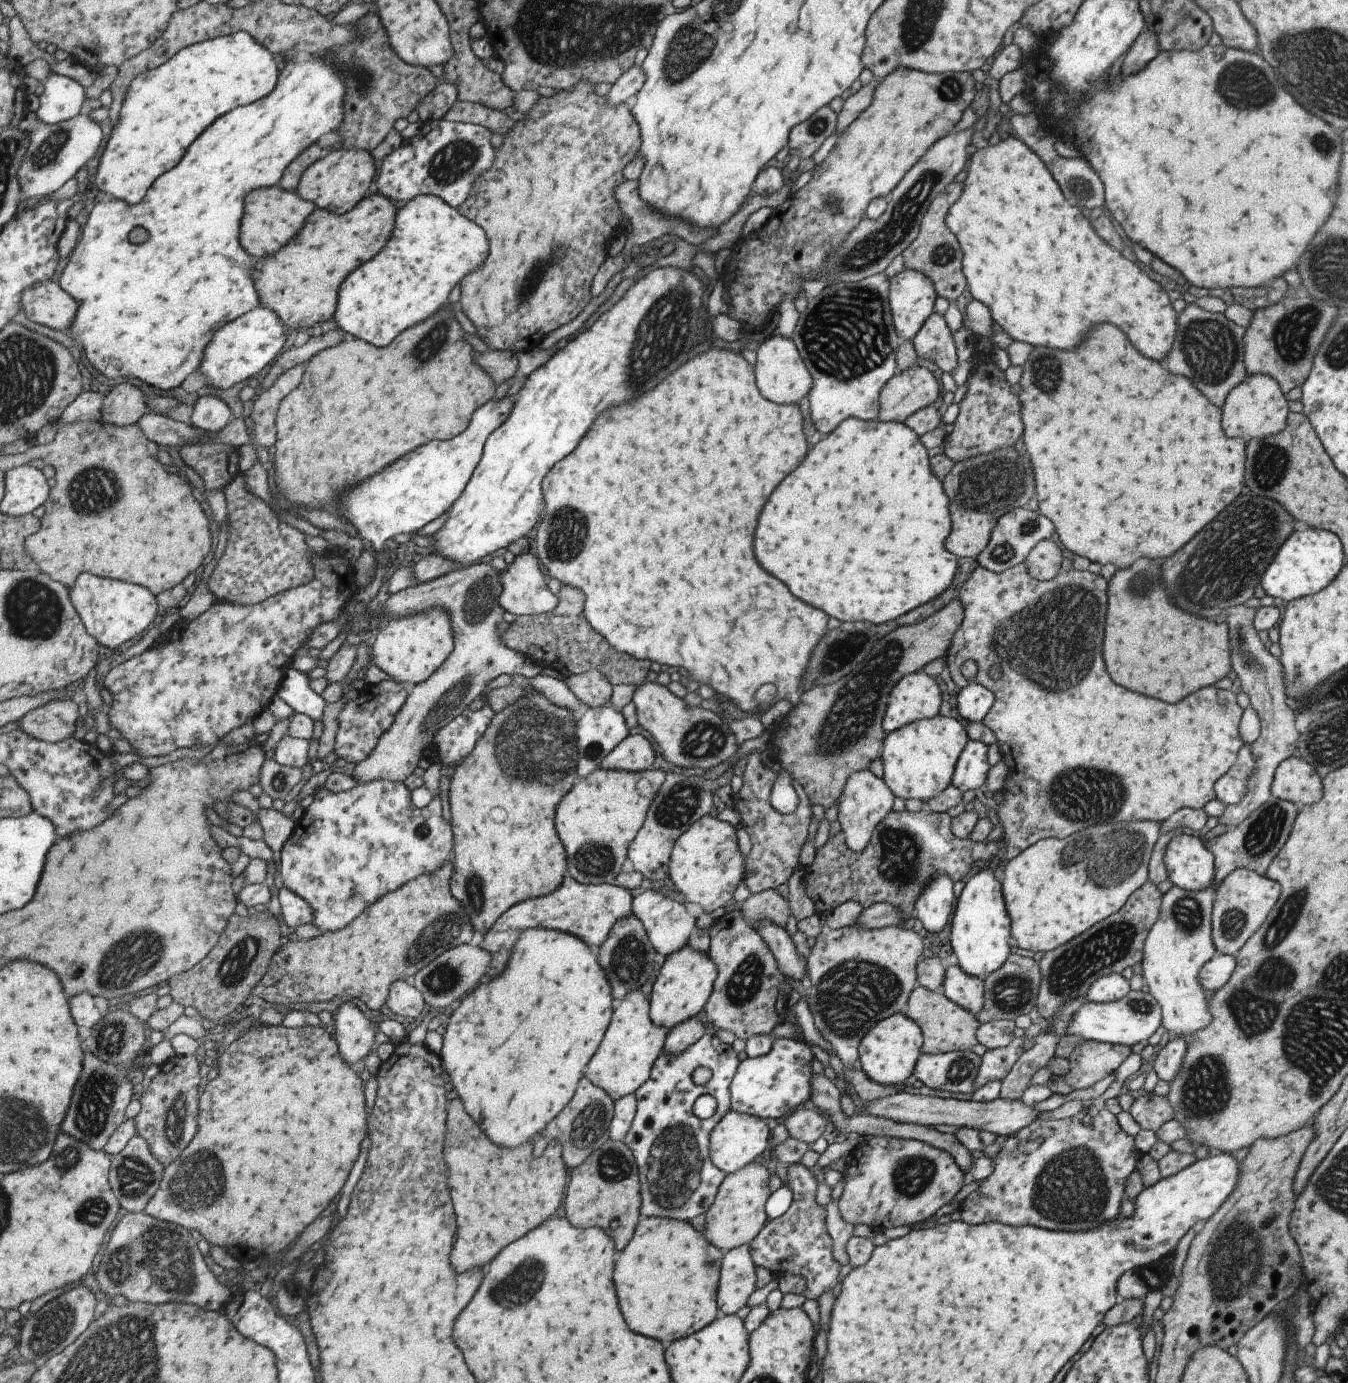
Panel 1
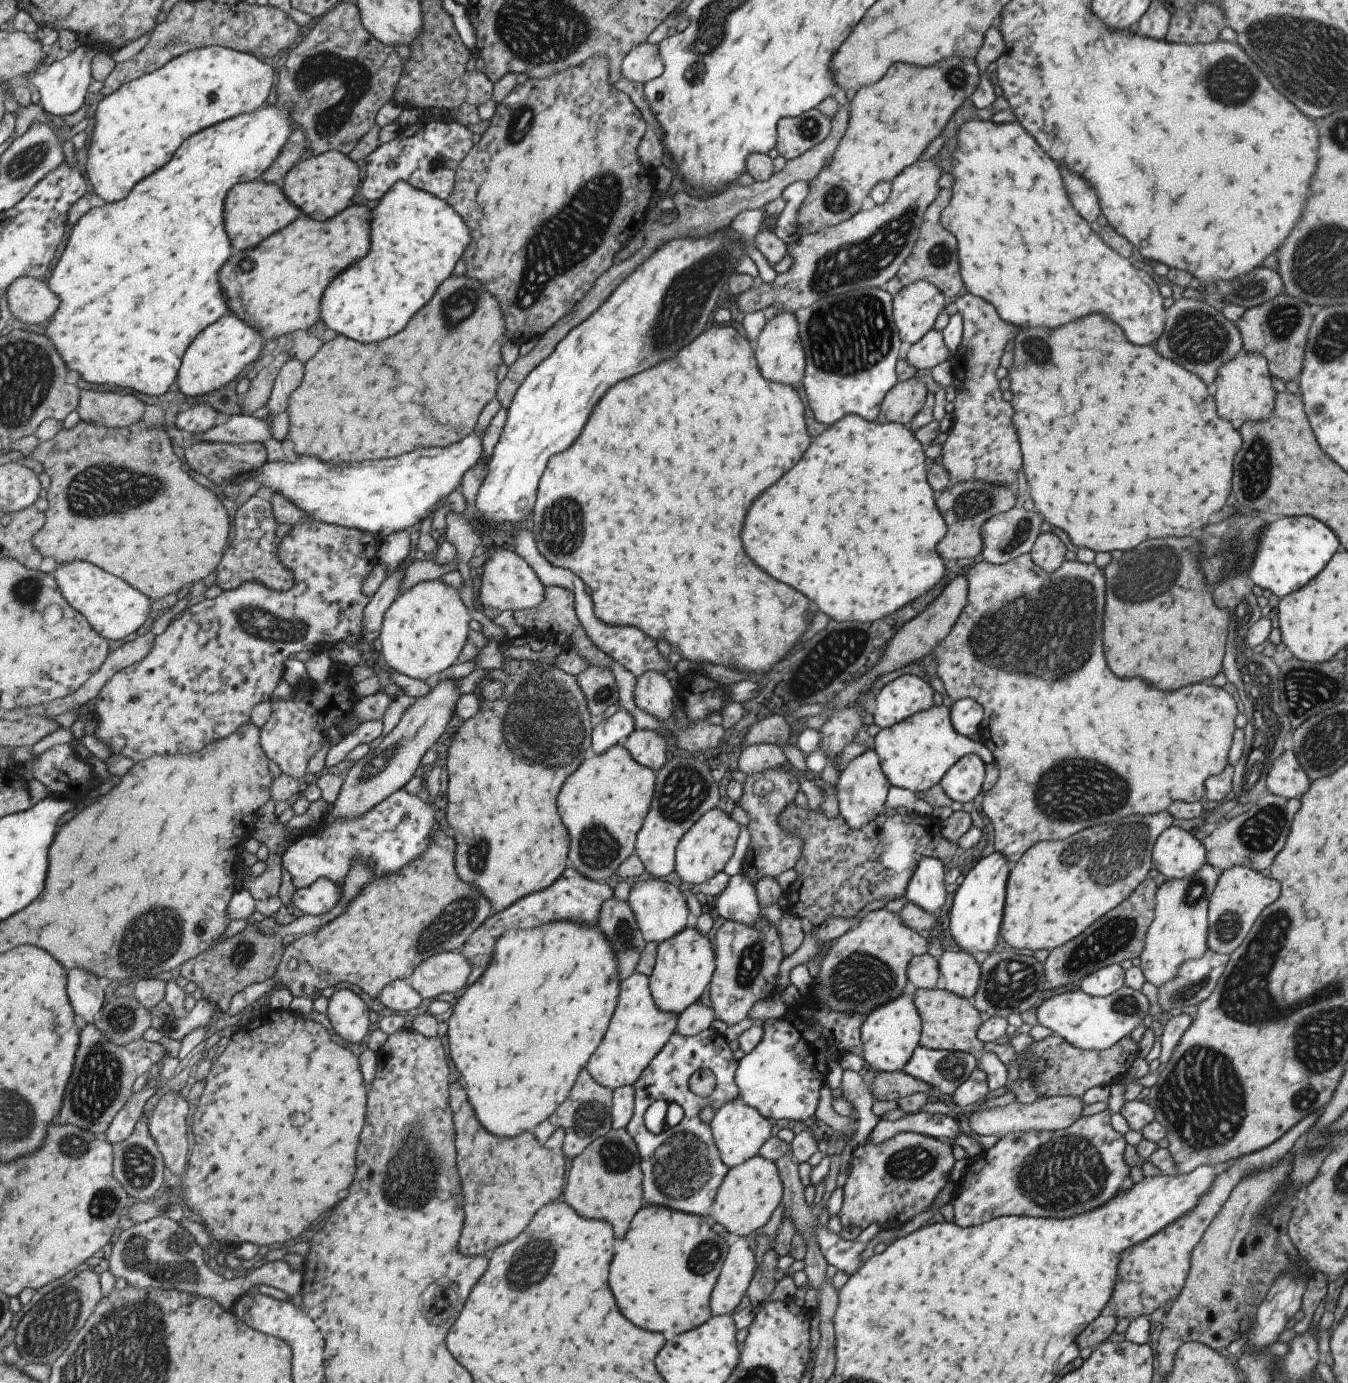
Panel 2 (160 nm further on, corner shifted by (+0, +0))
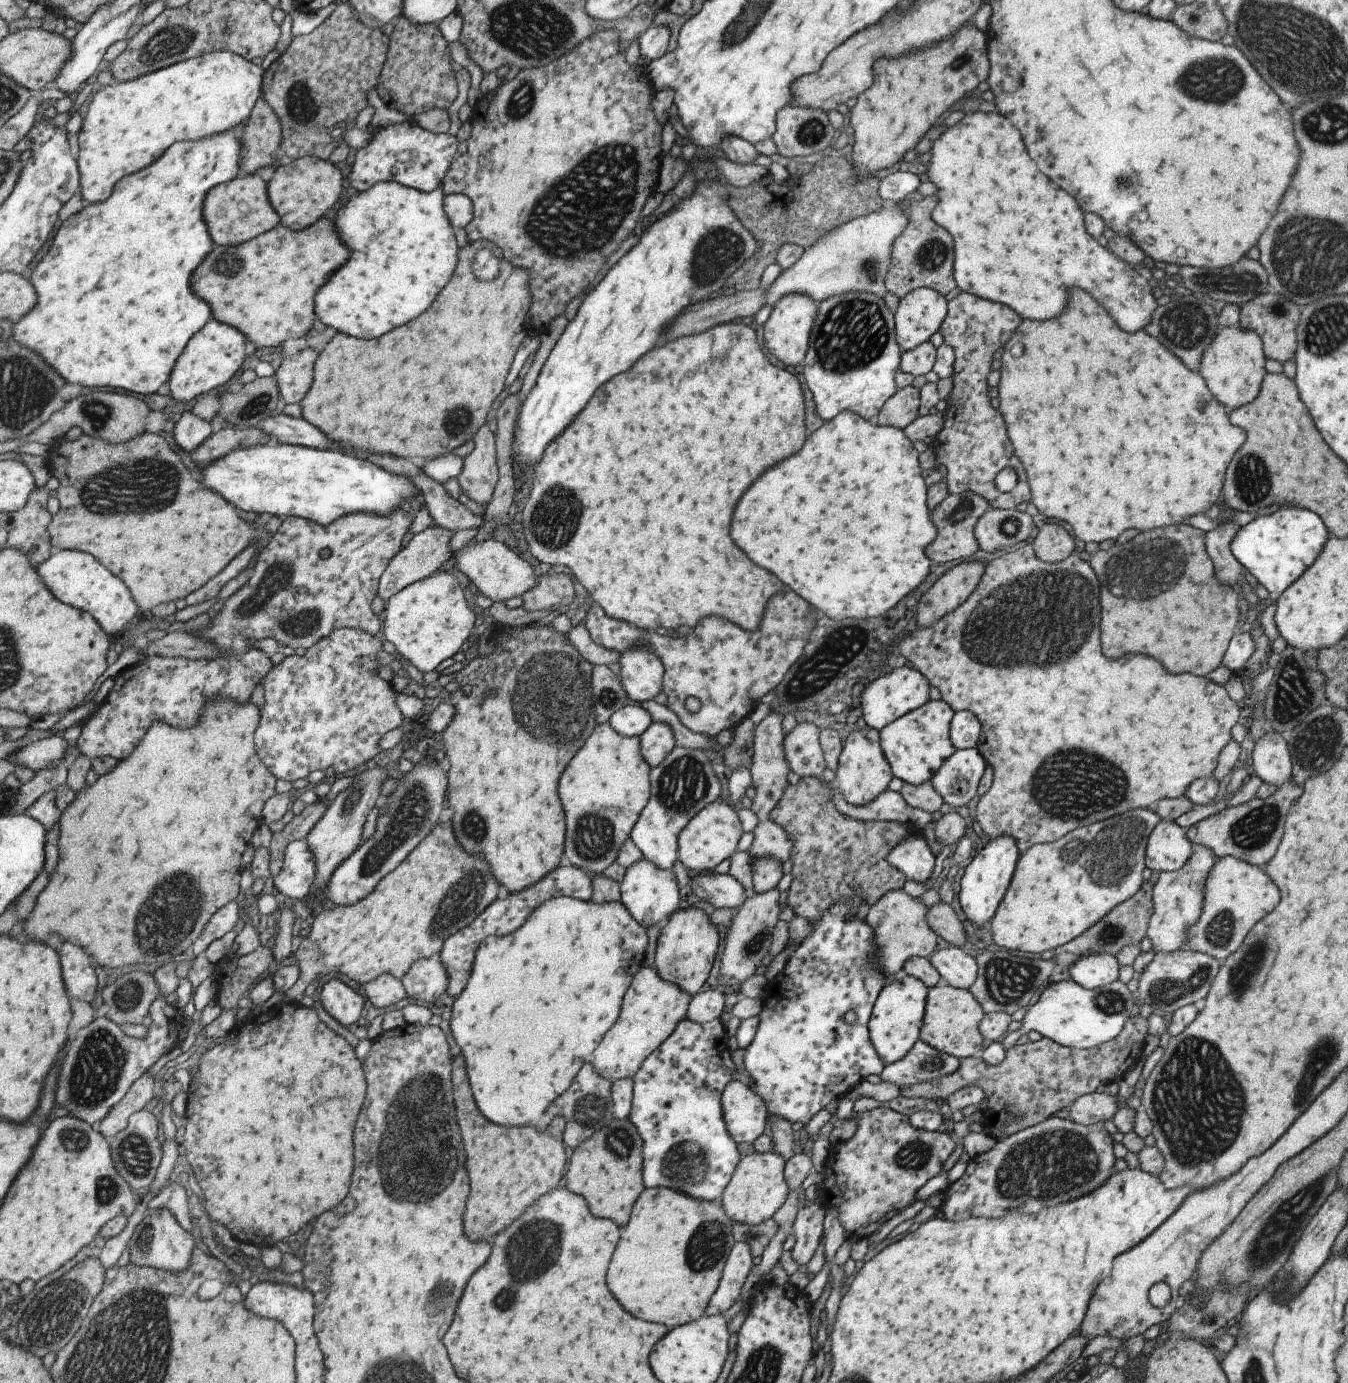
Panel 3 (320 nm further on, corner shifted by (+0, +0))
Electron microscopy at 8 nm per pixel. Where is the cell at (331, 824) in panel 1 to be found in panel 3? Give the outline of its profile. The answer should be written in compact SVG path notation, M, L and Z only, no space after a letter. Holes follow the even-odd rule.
M293 841L284 852L284 867L273 881L278 892L303 900L312 890L316 874L314 852L305 841Z

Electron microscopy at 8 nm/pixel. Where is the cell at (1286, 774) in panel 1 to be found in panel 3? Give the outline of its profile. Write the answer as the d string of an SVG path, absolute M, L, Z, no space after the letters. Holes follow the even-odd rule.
M1271 729L1254 742L1251 762L1251 769L1262 782L1278 788L1285 781L1291 781L1291 763L1285 736Z

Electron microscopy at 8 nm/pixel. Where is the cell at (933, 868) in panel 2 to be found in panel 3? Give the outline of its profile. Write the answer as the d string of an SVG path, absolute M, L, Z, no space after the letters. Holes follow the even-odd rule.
M909 831L887 853L889 864L911 880L927 880L933 868L934 856L921 831Z

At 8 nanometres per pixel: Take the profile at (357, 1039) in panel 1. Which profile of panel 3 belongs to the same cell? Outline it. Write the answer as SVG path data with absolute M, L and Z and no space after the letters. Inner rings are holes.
M337 976L323 986L319 999L326 1012L339 1023L345 1026L353 1022L362 1023L365 1013L363 996L338 980Z

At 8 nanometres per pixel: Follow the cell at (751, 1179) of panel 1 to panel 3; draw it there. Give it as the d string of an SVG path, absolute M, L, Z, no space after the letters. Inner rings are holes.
M752 1150L739 1159L738 1165L730 1176L727 1186L723 1189L719 1201L726 1215L735 1222L756 1225L771 1218L788 1193L787 1185L783 1180L784 1158L773 1151L757 1152Z

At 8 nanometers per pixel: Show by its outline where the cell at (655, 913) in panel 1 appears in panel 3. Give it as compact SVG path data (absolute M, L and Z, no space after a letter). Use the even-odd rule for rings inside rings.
M643 857L625 869L622 880L618 882L618 889L619 902L627 909L631 918L646 929L664 916L668 918L677 909L679 902L680 887L676 879L671 876L671 870L660 869Z

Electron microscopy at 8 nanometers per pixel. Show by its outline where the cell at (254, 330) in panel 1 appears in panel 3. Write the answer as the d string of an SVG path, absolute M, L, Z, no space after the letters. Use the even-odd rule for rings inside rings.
M213 318L186 344L185 350L174 364L168 386L170 396L176 401L191 402L201 394L207 394L227 384L241 368L247 354L247 337L235 327Z

